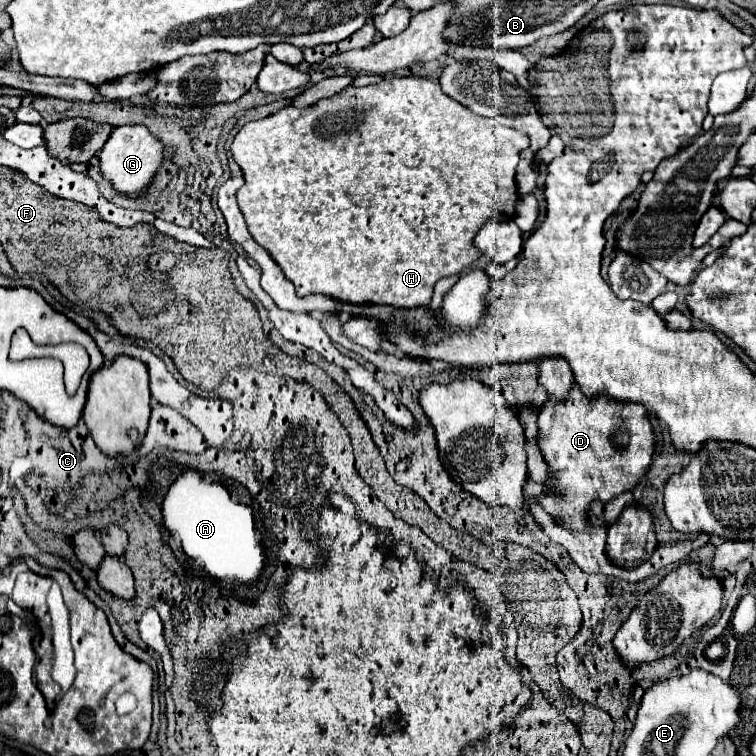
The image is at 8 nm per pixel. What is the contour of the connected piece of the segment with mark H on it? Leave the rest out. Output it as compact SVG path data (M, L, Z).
M409 75L367 87L349 85L341 93L329 99L321 99L311 107L305 109L285 107L279 113L273 113L265 119L249 121L235 135L231 143L231 153L245 177L245 185L239 189L237 201L241 213L245 215L249 233L263 249L267 249L273 261L293 281L299 297L321 293L345 303L385 303L395 307L417 307L431 303L433 287L441 277L461 273L481 255L473 247L473 239L475 233L479 233L479 229L487 221L495 219L497 215L507 215L507 217L513 215L515 197L519 197L515 185L515 167L519 163L519 151L525 147L529 147L527 135L503 127L495 119L475 115L471 109L463 107L461 103L445 95L439 83L429 81L425 77Z

